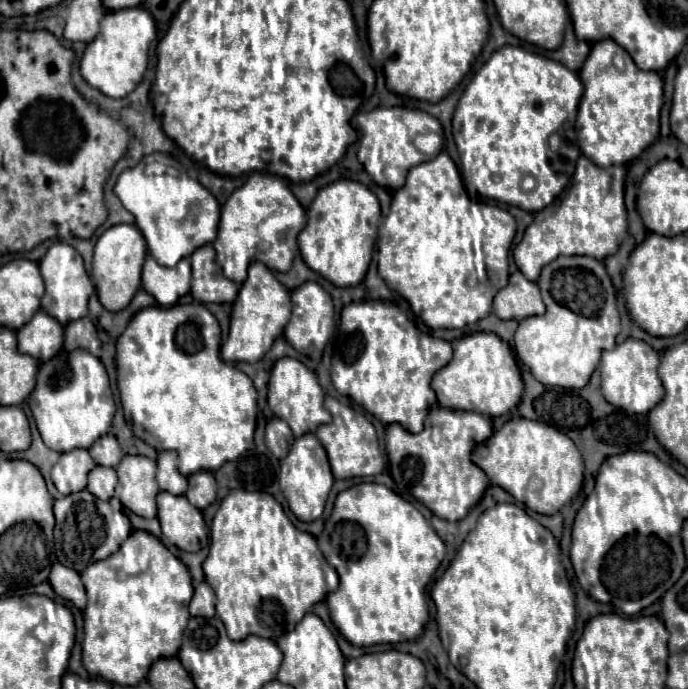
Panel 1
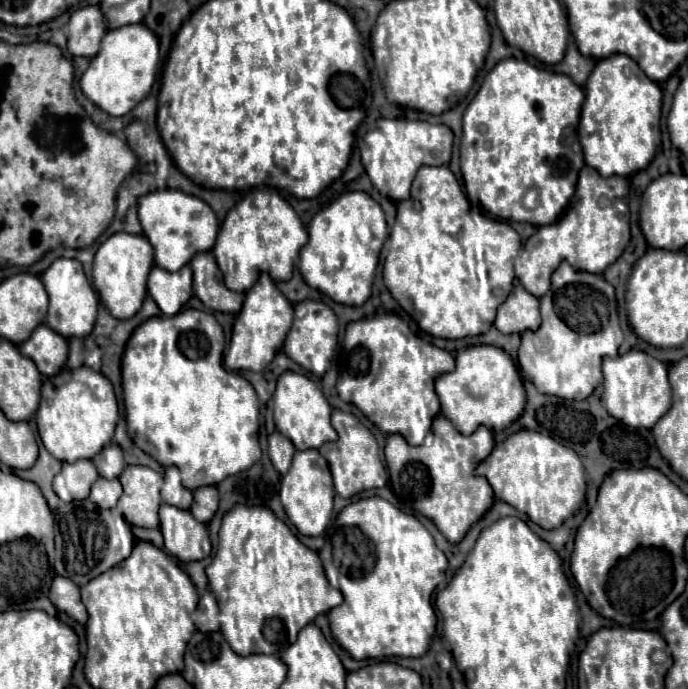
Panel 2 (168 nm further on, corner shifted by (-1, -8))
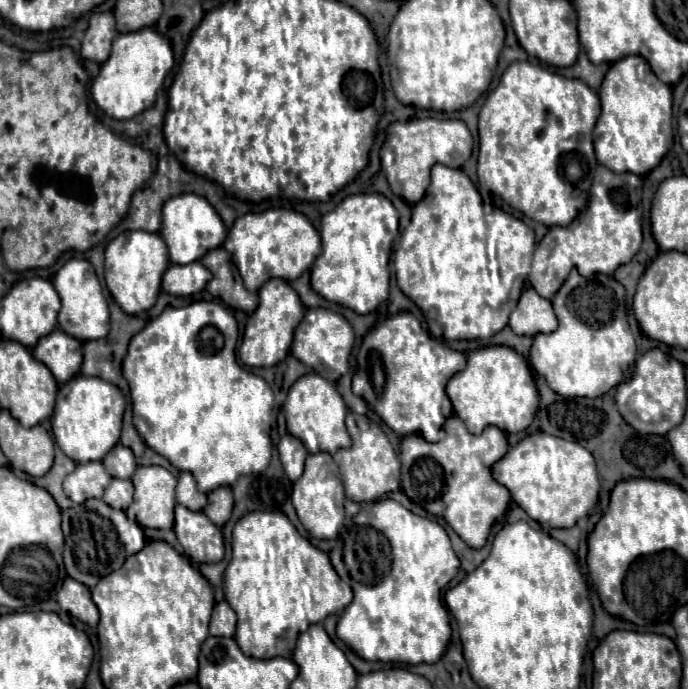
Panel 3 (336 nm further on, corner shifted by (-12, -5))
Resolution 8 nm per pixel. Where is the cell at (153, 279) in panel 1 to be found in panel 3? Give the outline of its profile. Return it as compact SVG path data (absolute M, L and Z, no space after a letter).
M200 261L192 265L170 265L162 277L162 289L174 297L188 297L200 293L210 279L212 273Z

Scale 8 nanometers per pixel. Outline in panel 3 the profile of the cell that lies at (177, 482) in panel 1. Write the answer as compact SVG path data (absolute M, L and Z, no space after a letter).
M182 471L178 477L176 501L192 511L202 511L202 507L206 505L206 495L196 489L196 481L188 471Z

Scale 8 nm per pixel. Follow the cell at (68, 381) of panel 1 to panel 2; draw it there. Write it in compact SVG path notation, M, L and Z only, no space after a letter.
M87 366L77 368L77 370L65 368L57 376L47 378L43 382L41 404L39 404L39 410L37 410L37 430L39 430L43 446L61 462L93 458L97 452L101 452L101 448L105 444L109 444L111 438L113 438L117 418L119 418L119 408L117 408L113 384L103 374L99 374L99 372L95 372Z

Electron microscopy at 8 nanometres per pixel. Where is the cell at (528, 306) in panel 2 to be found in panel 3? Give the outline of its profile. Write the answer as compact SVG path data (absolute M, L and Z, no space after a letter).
M528 287L520 295L516 309L510 313L510 329L516 335L536 335L550 333L556 329L556 315L552 311L552 303L536 293L536 289Z

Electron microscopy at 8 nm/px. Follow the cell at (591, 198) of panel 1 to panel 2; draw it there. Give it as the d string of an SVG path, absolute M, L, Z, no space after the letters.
M589 166L581 170L575 196L571 198L565 214L549 226L539 226L537 232L525 242L515 262L515 276L521 280L523 288L529 294L541 298L549 290L547 280L561 264L561 260L567 260L573 268L581 272L601 274L623 254L631 238L627 186L629 182L623 176L603 178Z

